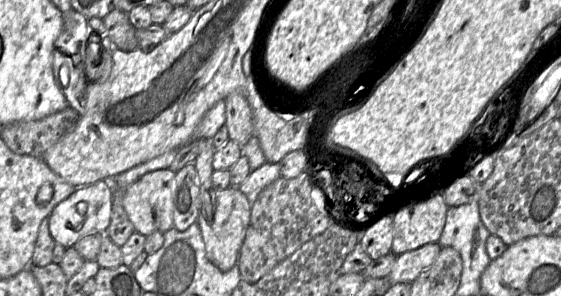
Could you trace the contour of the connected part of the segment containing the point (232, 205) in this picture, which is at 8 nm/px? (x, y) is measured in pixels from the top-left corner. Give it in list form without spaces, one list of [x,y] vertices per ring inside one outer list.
[[[212,140],[204,141],[204,147],[194,161],[200,181],[197,222],[200,226],[208,259],[221,271],[226,272],[237,263],[250,223],[252,204],[238,187],[218,189],[214,186],[212,181],[214,150]]]

